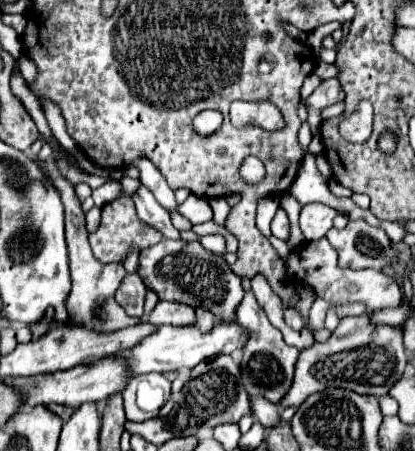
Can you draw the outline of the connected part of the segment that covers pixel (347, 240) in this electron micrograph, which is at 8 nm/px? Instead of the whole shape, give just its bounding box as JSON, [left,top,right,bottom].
[325,220,395,270]

